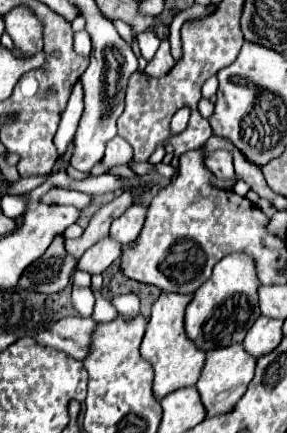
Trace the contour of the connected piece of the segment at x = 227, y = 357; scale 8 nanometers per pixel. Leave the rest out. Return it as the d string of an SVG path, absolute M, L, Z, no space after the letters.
M231 345L207 353L205 365L201 369L201 377L195 385L201 395L201 403L207 411L207 417L227 413L229 409L233 409L233 405L237 405L237 401L245 395L249 381L253 379L253 369L255 369L255 359L249 357L249 353L245 353L241 345Z

